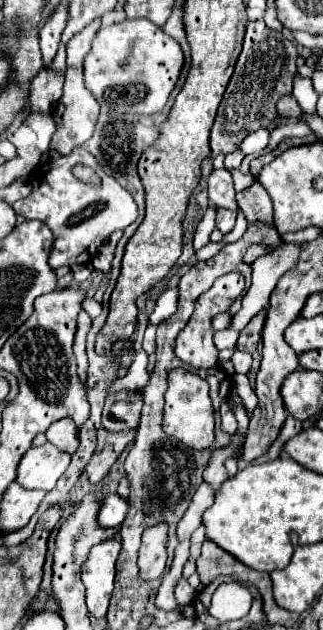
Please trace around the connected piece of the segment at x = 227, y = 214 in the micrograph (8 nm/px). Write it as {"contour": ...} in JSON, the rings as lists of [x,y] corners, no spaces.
{"contour":[[[218,208],[218,214],[216,214],[216,228],[218,228],[222,234],[228,234],[228,232],[234,228],[234,222],[236,222],[236,212]]]}

